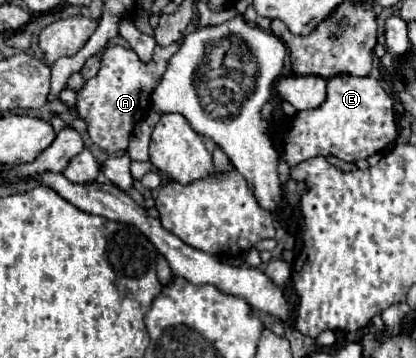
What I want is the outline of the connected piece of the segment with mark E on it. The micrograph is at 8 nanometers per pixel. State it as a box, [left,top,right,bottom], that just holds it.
[274,75,398,171]

